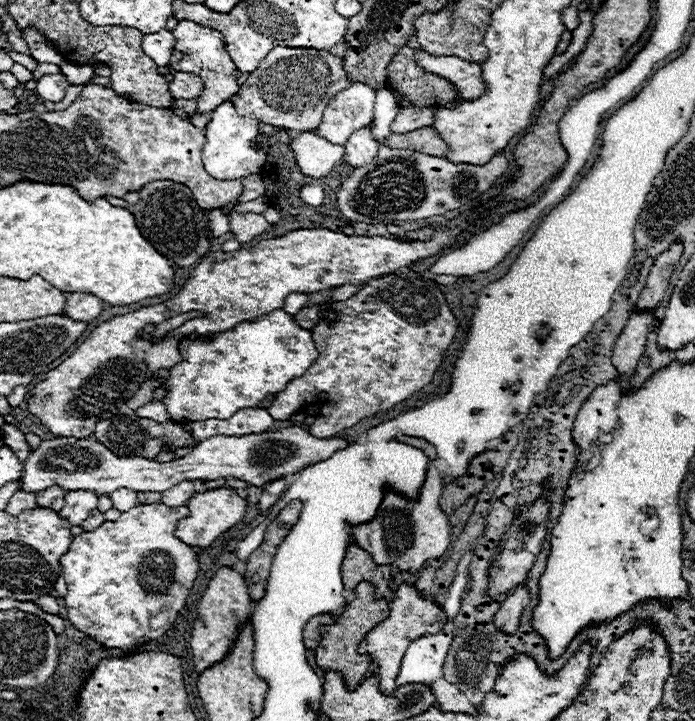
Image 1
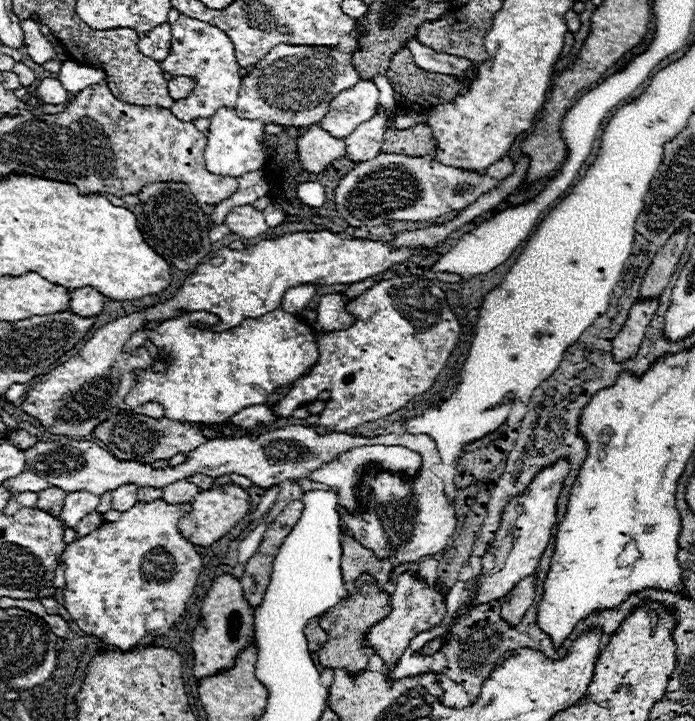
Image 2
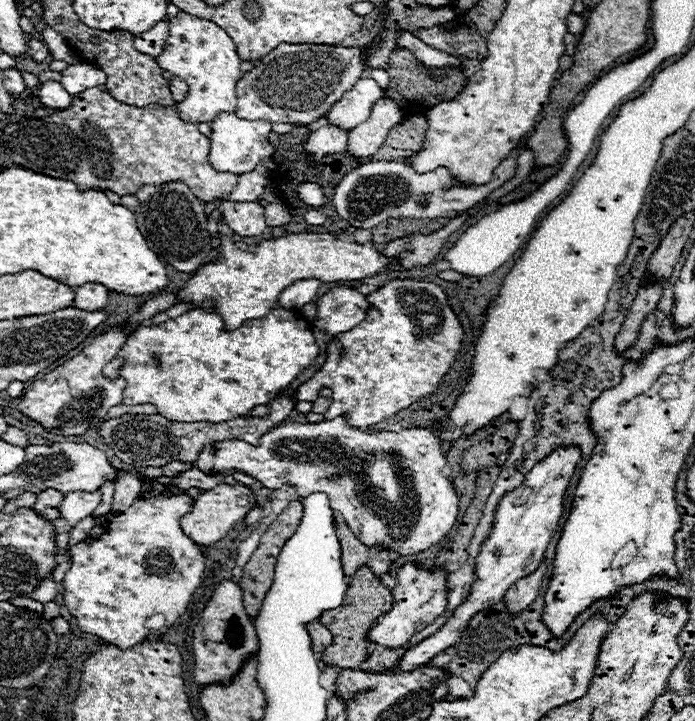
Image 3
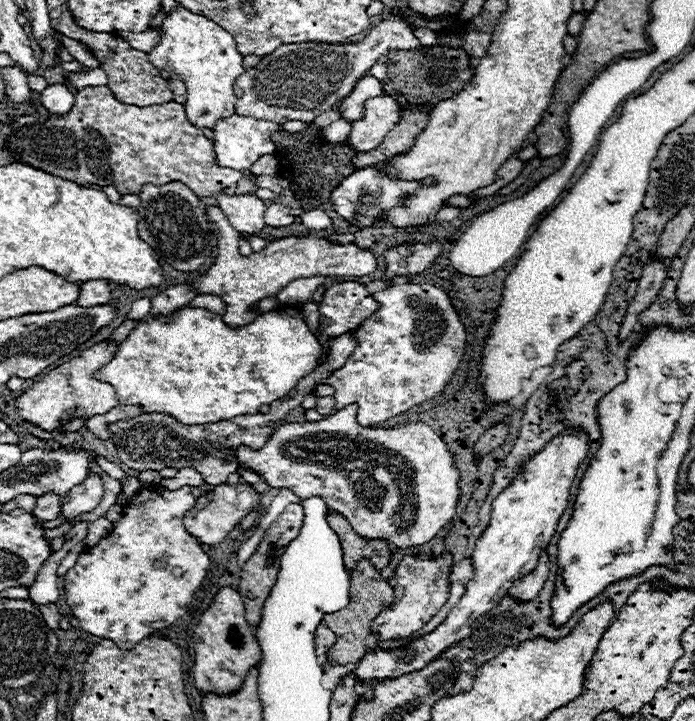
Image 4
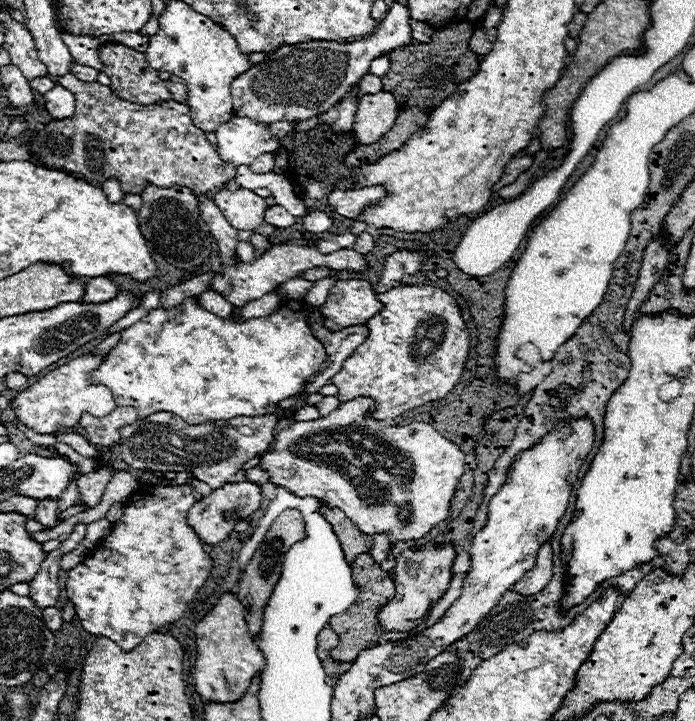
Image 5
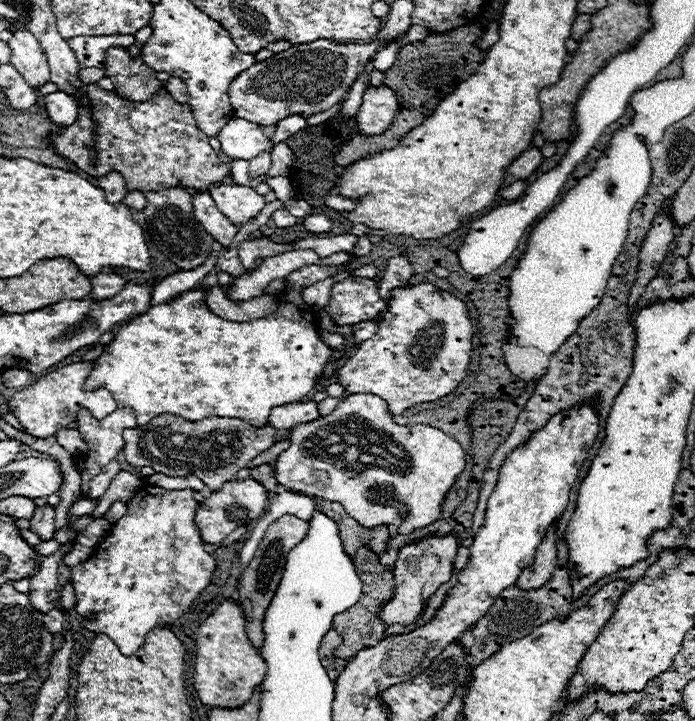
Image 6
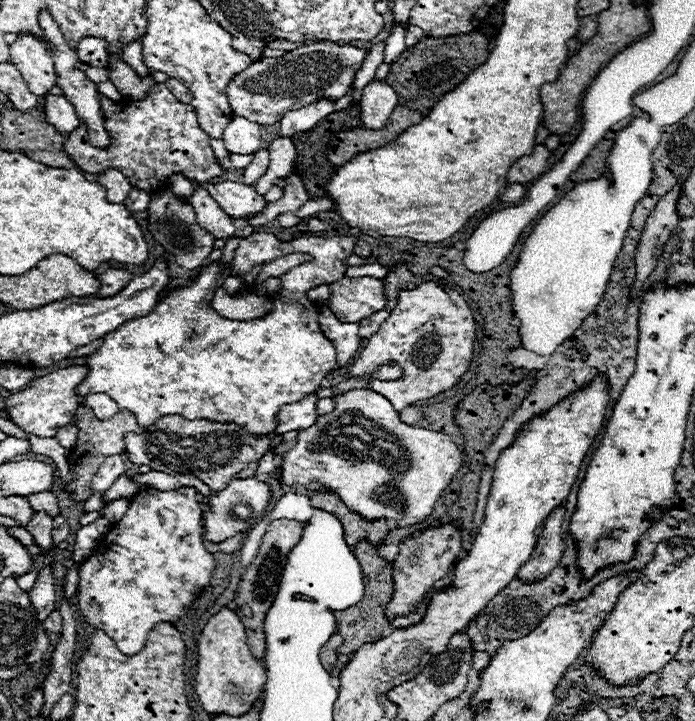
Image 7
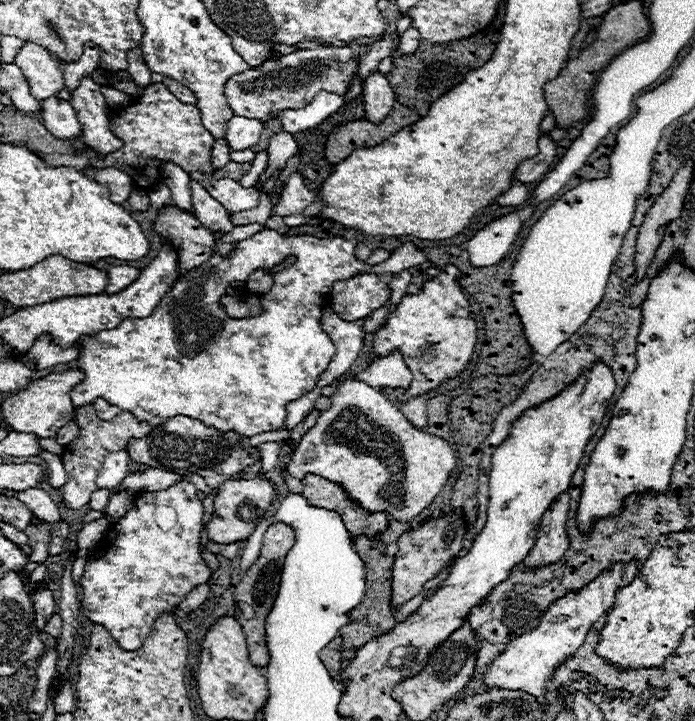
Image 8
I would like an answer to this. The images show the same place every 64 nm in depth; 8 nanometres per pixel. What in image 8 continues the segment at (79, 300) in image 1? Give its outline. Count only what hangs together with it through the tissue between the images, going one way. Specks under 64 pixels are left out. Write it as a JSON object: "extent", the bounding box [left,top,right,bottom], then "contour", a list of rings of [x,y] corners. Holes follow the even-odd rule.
{"extent":[104,266,140,294],"contour":[[[110,266],[108,268],[108,284],[106,284],[104,294],[116,294],[116,292],[124,290],[138,278],[138,274],[140,274],[140,270],[136,270],[132,266]]]}

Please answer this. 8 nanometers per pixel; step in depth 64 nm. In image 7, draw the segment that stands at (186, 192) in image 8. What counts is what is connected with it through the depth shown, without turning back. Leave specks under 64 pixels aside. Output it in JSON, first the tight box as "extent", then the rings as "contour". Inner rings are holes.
{"extent":[168,174,194,198],"contour":[[[174,174],[174,178],[170,178],[168,182],[168,188],[178,194],[178,196],[184,196],[184,198],[190,198],[192,192],[194,192],[194,184],[186,178],[182,178],[182,174]]]}

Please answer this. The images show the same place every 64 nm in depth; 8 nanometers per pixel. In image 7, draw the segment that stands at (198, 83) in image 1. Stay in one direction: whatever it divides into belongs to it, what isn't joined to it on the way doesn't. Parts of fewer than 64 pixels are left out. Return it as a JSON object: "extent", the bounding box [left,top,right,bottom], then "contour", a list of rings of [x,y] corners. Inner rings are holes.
{"extent":[164,78,192,104],"contour":[[[168,78],[164,84],[166,84],[166,88],[178,98],[178,102],[184,102],[184,104],[190,104],[190,102],[192,102],[192,94],[190,94],[190,90],[188,90],[180,80],[176,80],[176,78]]]}

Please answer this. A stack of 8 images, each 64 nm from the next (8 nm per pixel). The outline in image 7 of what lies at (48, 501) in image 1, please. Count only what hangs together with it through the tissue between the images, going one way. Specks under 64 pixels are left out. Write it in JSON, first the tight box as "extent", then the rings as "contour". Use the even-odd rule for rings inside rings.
{"extent":[26,512,52,548],"contour":[[[34,512],[32,520],[26,524],[26,530],[34,536],[34,544],[50,548],[52,544],[52,518],[46,512]]]}

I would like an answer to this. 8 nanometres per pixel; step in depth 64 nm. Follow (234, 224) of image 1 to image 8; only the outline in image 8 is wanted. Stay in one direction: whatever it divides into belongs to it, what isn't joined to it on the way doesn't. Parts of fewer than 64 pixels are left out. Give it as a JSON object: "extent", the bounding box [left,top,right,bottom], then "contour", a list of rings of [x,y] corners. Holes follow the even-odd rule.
{"extent":[192,174,260,214],"contour":[[[192,174],[192,178],[196,182],[200,182],[214,200],[222,202],[222,206],[228,210],[228,214],[252,210],[260,202],[260,192],[256,188],[242,188],[240,182],[236,182],[236,180],[230,180],[230,178],[212,180],[208,176],[202,178],[200,174]]]}

